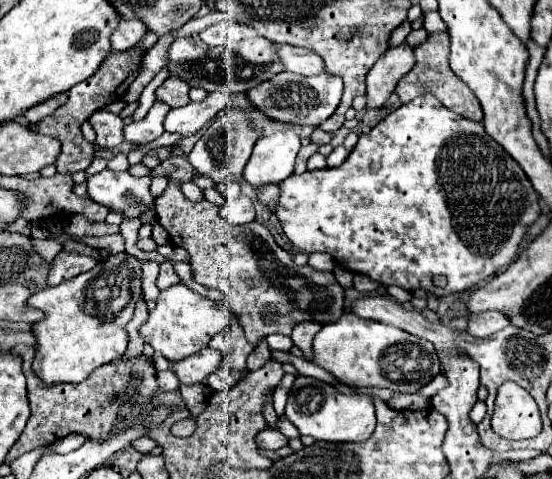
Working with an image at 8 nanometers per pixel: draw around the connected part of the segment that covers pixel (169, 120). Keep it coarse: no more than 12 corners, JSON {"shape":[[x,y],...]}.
{"shape":[[208,93],[202,103],[170,109],[168,133],[182,139],[194,135],[216,117],[230,97]]}

